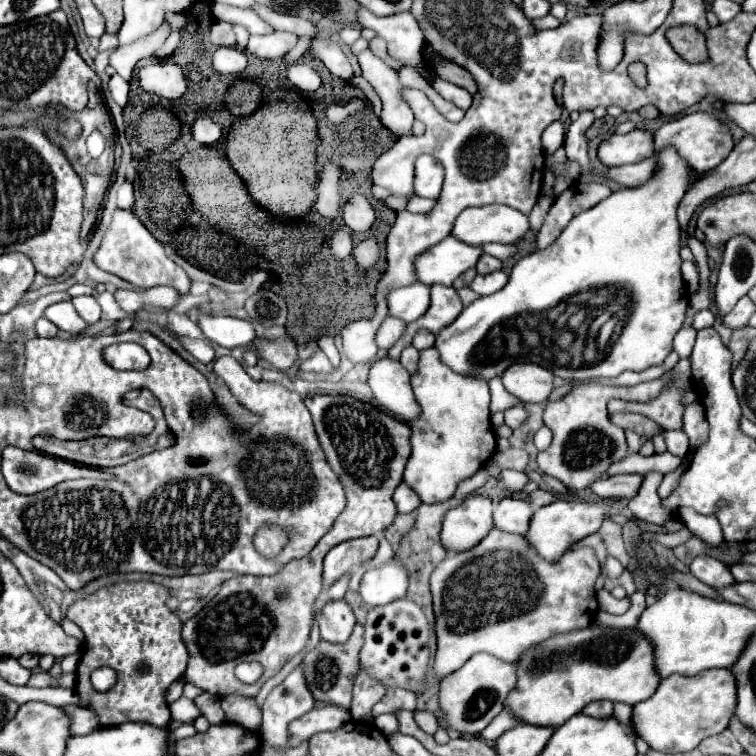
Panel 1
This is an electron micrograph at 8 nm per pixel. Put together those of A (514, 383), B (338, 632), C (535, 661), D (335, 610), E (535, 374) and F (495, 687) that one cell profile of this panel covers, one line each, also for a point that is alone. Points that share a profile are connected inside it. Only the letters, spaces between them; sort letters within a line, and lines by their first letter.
A E
B D
C
F

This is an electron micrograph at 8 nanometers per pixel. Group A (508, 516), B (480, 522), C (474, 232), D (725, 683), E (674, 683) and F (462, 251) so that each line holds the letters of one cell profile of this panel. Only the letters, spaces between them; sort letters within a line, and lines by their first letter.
A
B
C
D E
F

